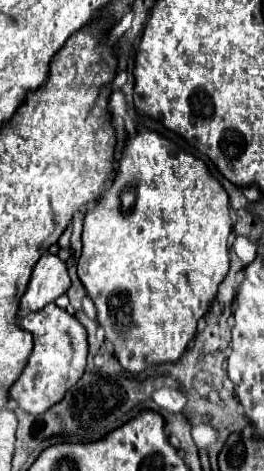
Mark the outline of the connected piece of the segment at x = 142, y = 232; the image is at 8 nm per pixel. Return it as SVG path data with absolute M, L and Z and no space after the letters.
M139 129L135 133L135 137L129 137L123 159L119 161L119 171L117 171L109 191L105 191L101 201L85 215L83 251L77 261L77 275L87 291L87 297L91 297L91 301L97 307L97 321L105 329L105 339L109 343L113 343L113 355L125 371L139 373L139 371L151 367L151 363L155 363L155 365L157 363L175 363L187 351L189 343L193 341L193 337L197 333L197 321L207 315L211 301L217 297L217 287L229 271L227 237L231 233L231 225L233 223L229 217L229 197L227 197L225 189L221 187L221 183L209 173L209 169L203 161L185 153L175 143L171 143L169 139L157 135L149 129Z

